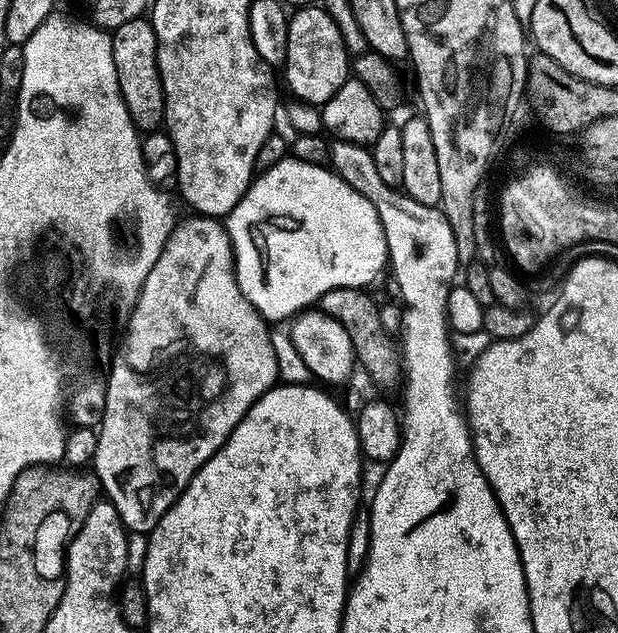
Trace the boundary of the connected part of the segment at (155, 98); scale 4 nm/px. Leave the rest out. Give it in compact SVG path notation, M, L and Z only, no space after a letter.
M139 18L124 22L113 29L114 45L112 54L116 58L116 74L128 114L134 119L139 130L163 127L166 118L166 95L162 89L162 79L158 69L158 43L154 27L149 19Z

